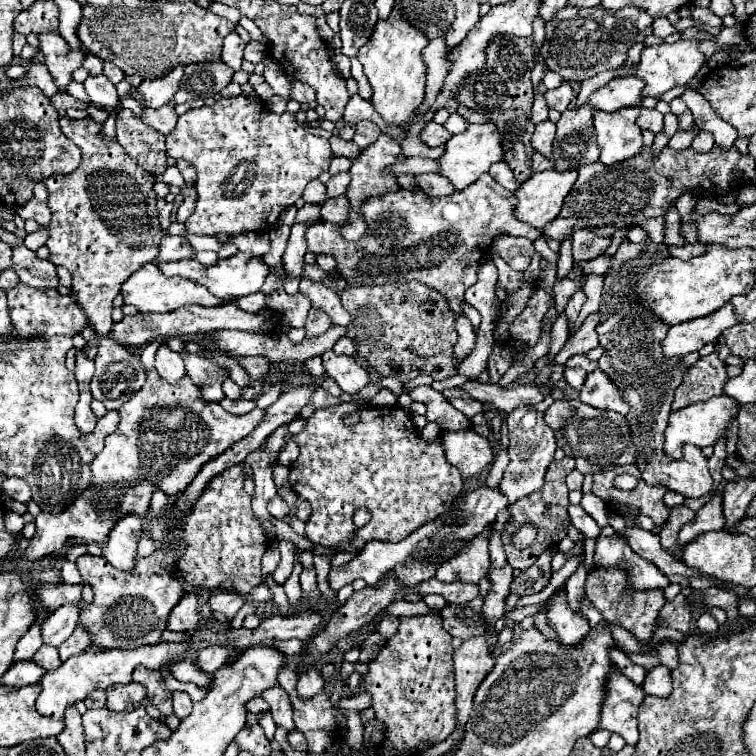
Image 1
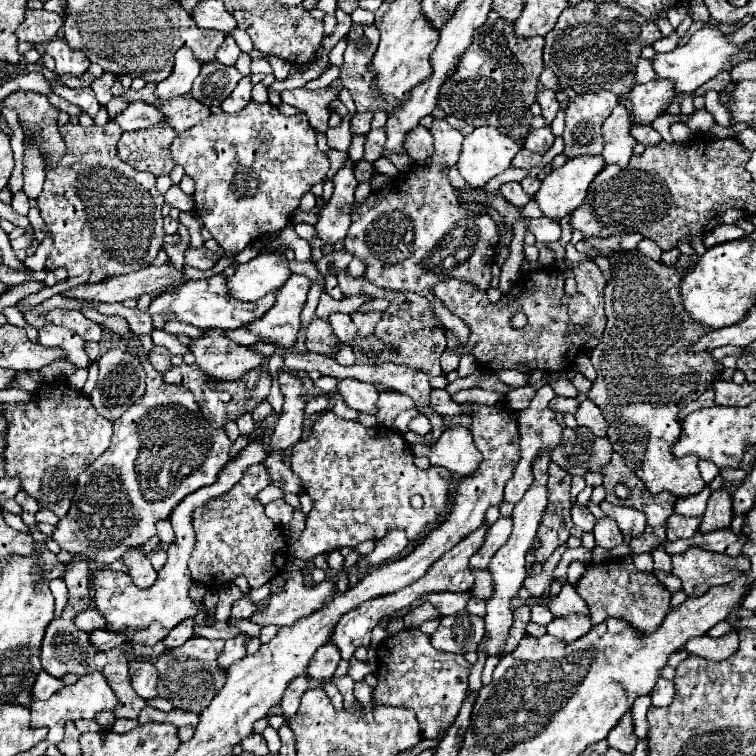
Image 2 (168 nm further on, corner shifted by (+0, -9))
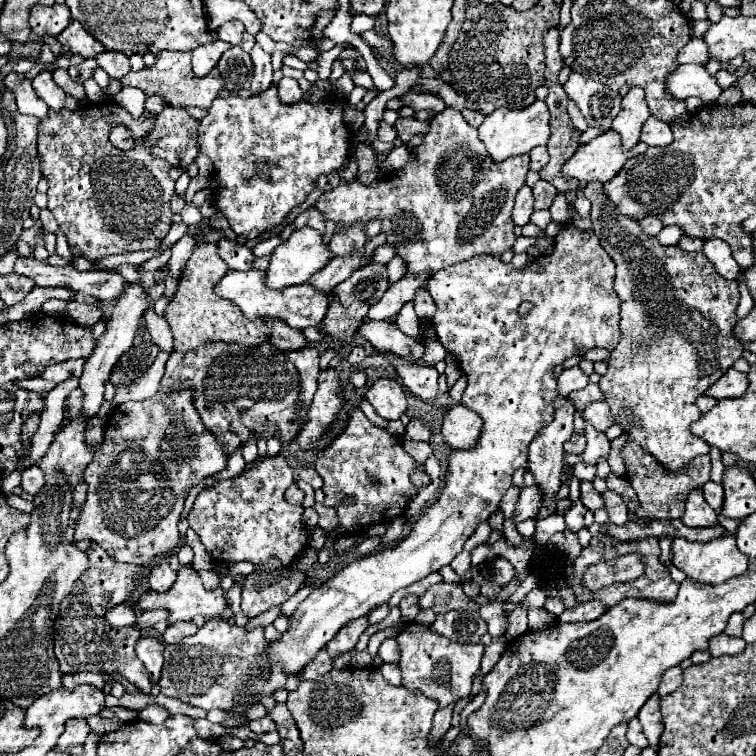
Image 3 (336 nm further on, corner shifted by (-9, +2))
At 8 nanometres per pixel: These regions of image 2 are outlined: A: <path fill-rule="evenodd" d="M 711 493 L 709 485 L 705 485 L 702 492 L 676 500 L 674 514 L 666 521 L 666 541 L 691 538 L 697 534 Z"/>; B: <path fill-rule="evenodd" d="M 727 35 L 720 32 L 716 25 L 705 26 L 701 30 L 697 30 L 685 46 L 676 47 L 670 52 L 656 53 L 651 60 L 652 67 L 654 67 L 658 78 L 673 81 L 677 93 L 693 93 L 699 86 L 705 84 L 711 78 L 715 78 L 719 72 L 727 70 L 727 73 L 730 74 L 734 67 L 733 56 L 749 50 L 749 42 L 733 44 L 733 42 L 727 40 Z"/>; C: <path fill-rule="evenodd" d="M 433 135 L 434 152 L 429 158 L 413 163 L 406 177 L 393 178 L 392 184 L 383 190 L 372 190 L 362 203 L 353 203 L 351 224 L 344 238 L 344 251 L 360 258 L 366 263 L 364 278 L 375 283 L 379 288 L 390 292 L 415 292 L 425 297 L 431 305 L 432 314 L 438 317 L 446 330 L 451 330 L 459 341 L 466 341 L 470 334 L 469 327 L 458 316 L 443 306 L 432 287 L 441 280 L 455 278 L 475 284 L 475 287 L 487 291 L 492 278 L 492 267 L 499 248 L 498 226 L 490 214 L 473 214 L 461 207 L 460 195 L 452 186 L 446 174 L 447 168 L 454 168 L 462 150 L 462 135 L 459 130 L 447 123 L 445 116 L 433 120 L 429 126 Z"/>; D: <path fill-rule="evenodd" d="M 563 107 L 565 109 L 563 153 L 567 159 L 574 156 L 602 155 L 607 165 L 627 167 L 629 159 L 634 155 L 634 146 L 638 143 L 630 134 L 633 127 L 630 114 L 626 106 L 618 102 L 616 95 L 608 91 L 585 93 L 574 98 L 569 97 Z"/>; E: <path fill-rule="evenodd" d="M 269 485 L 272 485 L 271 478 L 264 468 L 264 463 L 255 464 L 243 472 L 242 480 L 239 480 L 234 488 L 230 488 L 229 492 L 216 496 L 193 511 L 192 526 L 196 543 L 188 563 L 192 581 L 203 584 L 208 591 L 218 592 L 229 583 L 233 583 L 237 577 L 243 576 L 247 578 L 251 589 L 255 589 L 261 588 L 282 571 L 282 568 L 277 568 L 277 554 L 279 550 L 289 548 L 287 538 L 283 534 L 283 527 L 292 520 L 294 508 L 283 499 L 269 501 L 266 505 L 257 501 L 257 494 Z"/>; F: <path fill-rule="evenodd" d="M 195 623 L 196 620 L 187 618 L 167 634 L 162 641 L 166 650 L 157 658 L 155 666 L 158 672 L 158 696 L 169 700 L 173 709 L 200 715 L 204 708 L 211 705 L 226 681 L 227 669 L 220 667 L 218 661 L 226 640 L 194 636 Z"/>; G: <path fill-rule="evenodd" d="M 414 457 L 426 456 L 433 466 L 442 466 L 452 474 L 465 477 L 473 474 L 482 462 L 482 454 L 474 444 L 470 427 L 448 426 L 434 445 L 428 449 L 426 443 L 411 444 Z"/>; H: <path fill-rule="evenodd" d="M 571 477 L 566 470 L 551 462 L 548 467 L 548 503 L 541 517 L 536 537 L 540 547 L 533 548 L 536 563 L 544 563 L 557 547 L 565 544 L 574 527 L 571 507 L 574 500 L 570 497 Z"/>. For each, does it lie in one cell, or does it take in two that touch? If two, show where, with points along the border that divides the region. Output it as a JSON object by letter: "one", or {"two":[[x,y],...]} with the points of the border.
{"A":{"two":[[674,513],[689,516],[698,515],[701,517]]},"B":"one","C":"one","D":{"two":[[617,101],[601,124],[602,154]]},"E":{"two":[[265,505],[265,514],[282,528]]},"F":{"two":[[194,637],[187,639],[177,647],[166,649]]},"G":"one","H":"one"}

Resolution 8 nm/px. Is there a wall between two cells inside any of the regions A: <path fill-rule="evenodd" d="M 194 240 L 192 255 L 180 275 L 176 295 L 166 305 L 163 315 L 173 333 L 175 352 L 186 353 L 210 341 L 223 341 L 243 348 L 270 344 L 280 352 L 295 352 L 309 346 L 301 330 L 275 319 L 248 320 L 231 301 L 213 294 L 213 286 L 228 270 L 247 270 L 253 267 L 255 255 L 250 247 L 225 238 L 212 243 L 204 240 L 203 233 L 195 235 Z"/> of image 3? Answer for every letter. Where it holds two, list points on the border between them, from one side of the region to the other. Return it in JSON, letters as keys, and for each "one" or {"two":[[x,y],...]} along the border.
{"A":{"two":[[217,243],[216,254],[229,269]]}}

